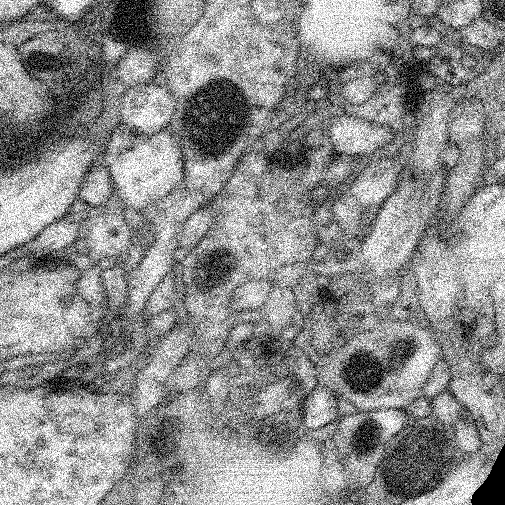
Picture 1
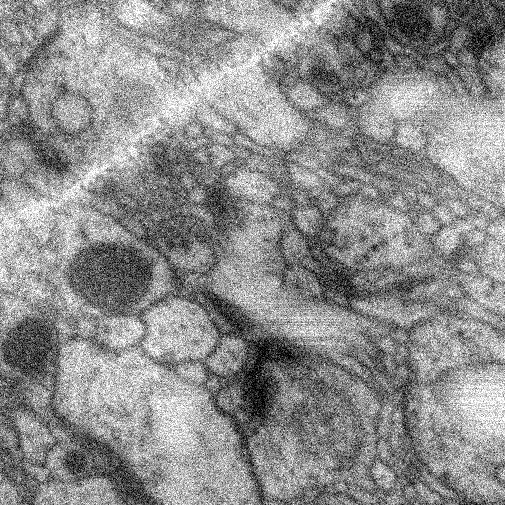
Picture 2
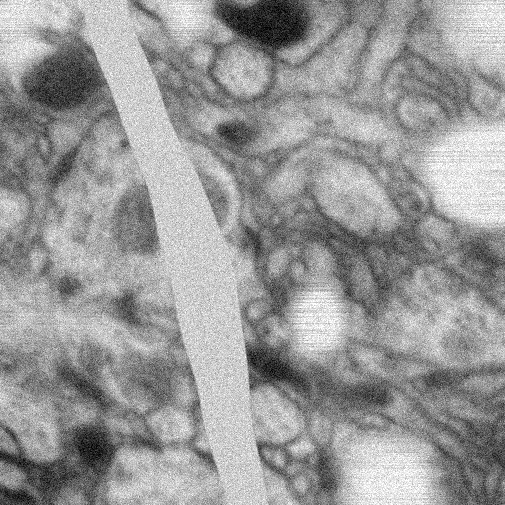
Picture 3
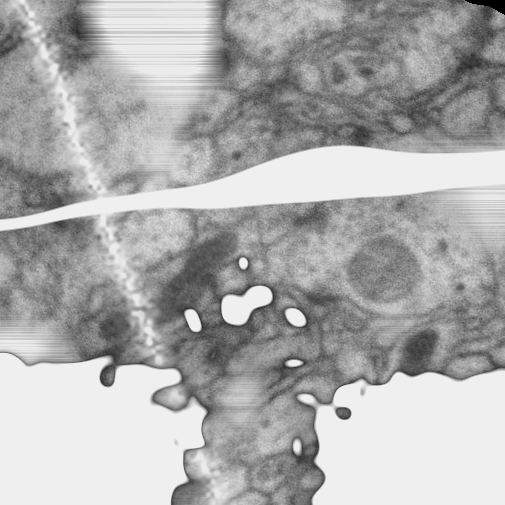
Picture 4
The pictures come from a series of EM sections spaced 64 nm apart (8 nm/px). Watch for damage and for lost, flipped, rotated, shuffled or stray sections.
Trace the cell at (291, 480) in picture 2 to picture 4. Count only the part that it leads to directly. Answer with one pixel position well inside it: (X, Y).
(4, 275)

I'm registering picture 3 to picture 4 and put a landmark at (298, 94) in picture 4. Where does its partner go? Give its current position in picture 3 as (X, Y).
(70, 359)

